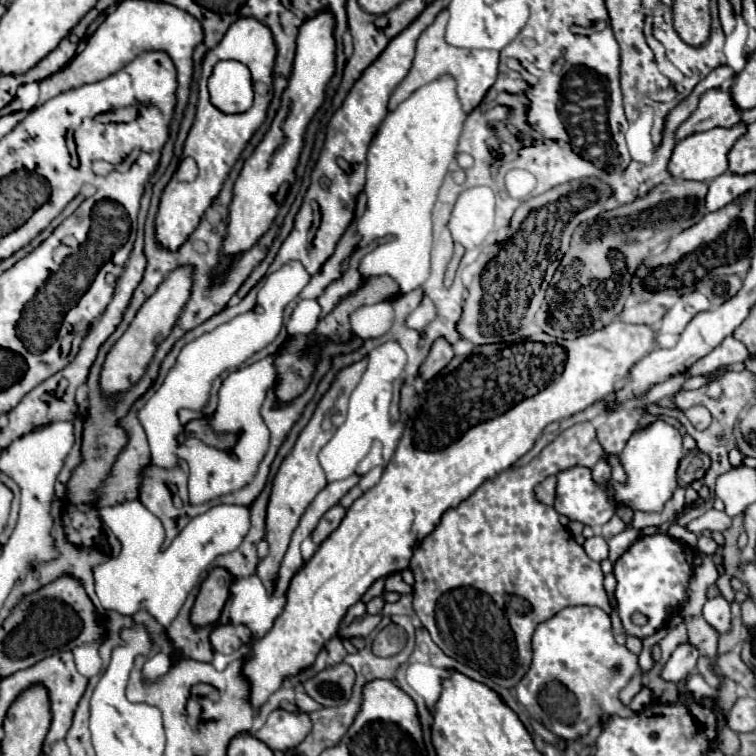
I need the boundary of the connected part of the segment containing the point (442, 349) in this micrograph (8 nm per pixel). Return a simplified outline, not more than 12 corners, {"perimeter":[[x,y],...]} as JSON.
{"perimeter":[[437,339],[419,367],[419,377],[429,381],[453,359],[445,339]]}

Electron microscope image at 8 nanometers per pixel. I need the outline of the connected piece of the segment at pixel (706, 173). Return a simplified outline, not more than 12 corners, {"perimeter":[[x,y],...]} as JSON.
{"perimeter":[[747,127],[711,129],[677,141],[667,165],[675,179],[711,181]]}

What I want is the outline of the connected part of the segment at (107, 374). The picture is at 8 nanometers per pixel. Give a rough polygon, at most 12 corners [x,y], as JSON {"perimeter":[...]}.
{"perimeter":[[193,267],[173,269],[113,345],[101,389],[143,377],[191,295]]}

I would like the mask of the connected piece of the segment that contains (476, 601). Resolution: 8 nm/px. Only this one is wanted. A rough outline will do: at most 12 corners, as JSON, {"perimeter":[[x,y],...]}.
{"perimeter":[[589,421],[447,509],[409,563],[445,655],[507,689],[561,609],[611,613],[533,487],[603,457]]}

